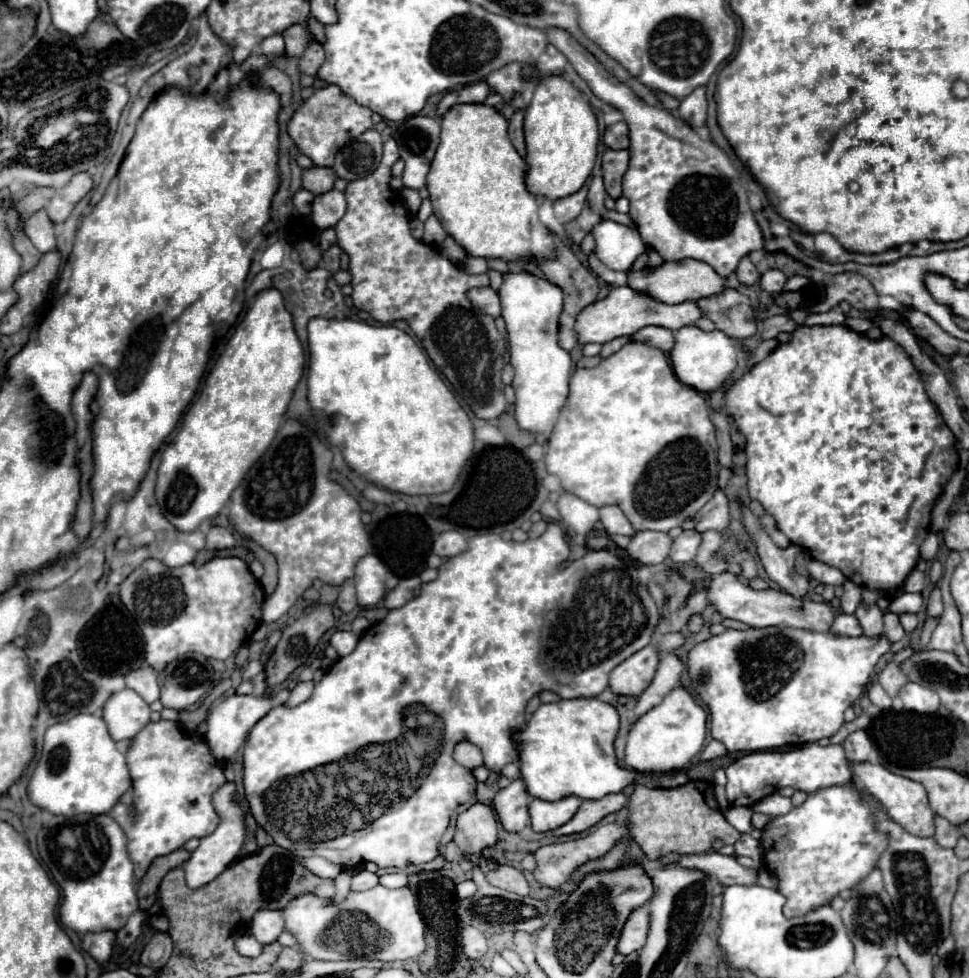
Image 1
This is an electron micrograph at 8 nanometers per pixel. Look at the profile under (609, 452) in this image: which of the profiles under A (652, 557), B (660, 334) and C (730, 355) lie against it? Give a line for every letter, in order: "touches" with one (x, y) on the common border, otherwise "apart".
A: touches (654, 530)
B: touches (651, 345)
C: touches (680, 380)

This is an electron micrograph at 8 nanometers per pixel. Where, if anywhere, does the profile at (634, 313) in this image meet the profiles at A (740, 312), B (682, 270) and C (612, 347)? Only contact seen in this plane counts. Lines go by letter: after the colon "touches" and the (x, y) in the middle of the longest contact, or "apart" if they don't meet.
A: touches (699, 308)
B: touches (657, 300)
C: touches (617, 338)

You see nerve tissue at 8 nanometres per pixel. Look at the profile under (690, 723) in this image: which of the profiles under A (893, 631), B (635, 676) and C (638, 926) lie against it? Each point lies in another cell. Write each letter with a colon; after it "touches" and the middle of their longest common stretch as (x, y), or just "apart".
A: apart
B: apart
C: apart

